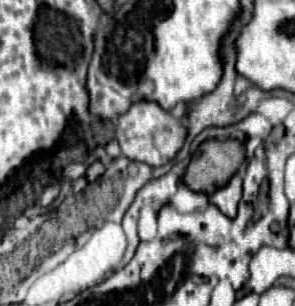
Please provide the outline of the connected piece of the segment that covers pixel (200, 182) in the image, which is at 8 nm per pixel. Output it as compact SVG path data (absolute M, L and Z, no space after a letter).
M206 140L192 156L184 174L184 184L194 192L212 194L230 180L242 162L244 148L240 140Z

